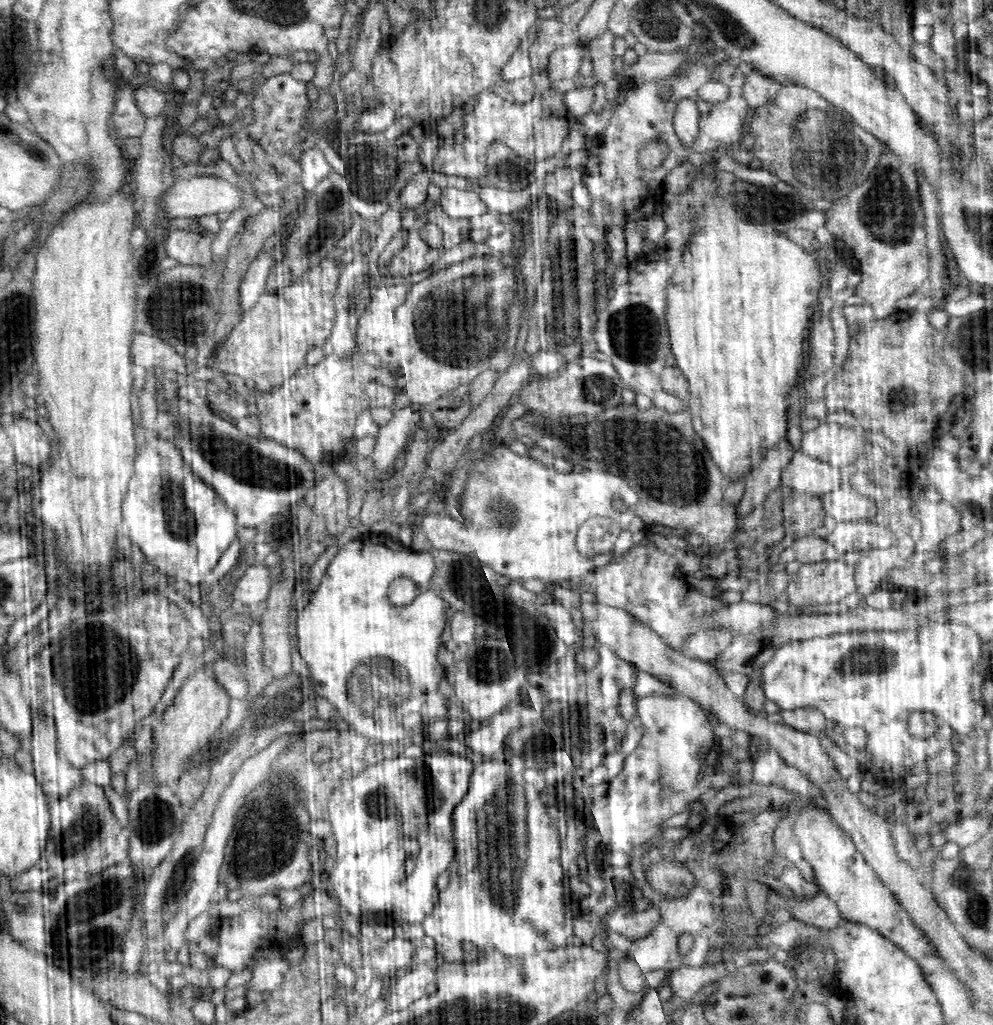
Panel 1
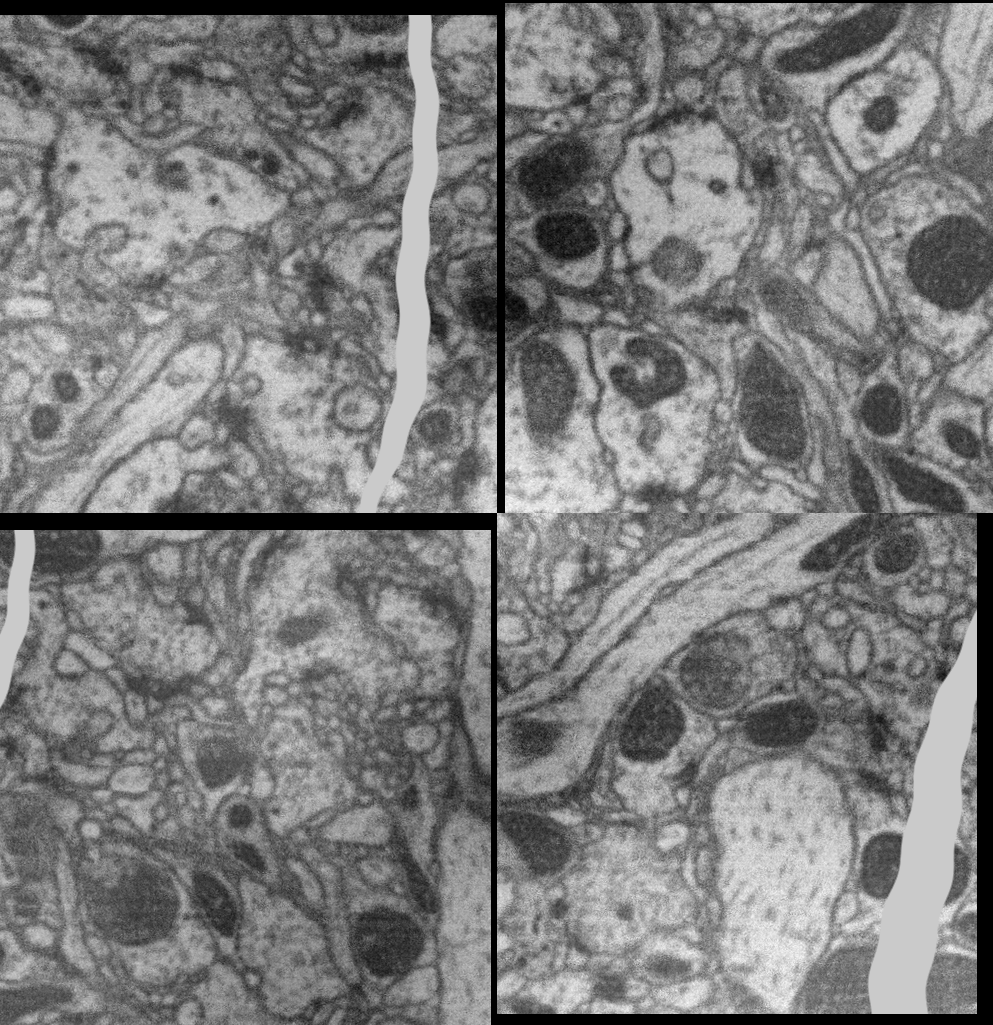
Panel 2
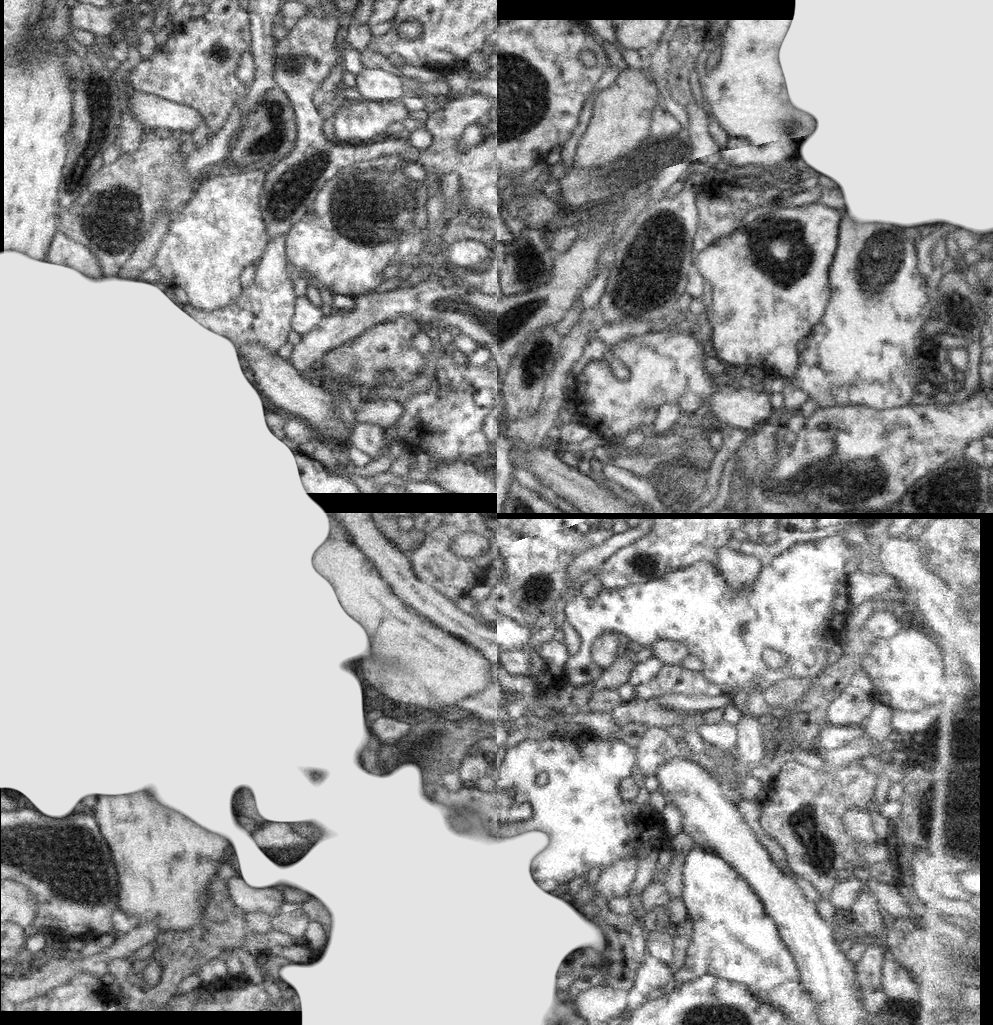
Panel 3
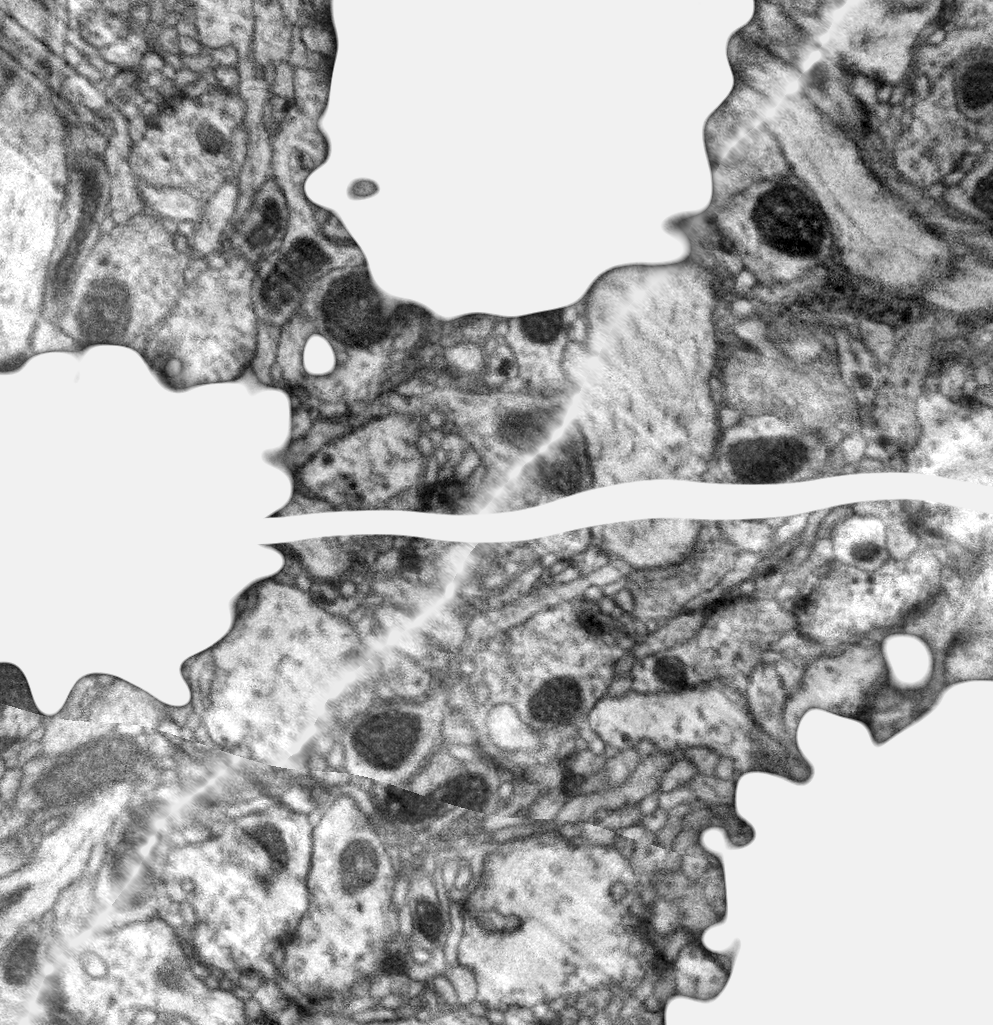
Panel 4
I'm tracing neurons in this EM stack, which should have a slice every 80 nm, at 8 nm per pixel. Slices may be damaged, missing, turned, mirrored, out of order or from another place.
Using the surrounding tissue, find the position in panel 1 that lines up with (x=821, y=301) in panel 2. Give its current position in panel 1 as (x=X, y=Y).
(x=226, y=714)

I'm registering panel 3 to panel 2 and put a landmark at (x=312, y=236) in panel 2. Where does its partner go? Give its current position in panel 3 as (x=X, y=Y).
(x=576, y=639)

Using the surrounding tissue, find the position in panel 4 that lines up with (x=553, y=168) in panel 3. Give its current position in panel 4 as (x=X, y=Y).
(x=12, y=766)

